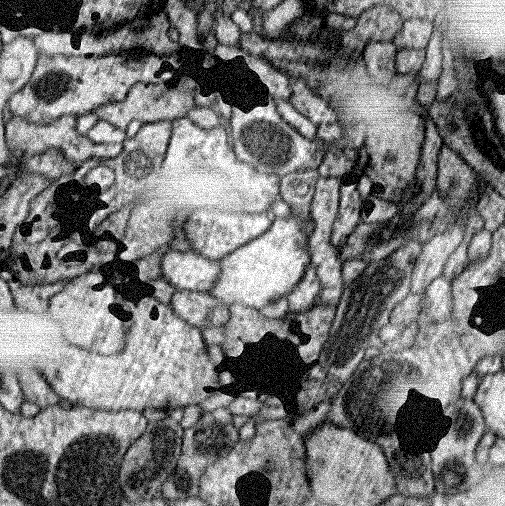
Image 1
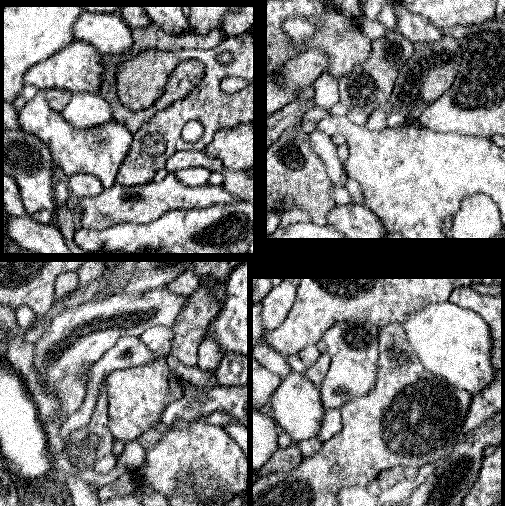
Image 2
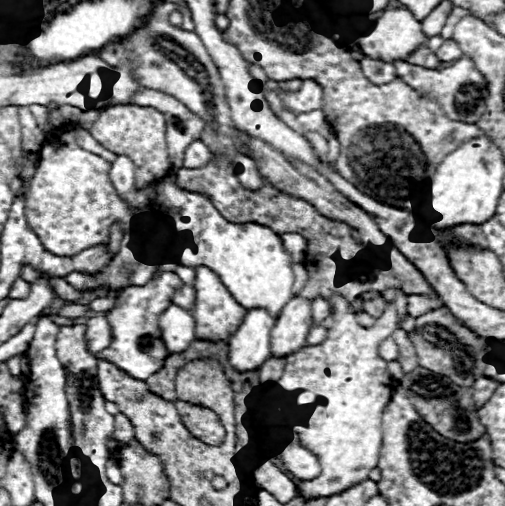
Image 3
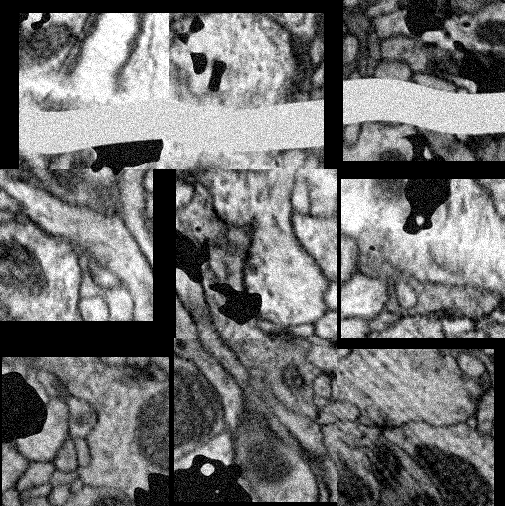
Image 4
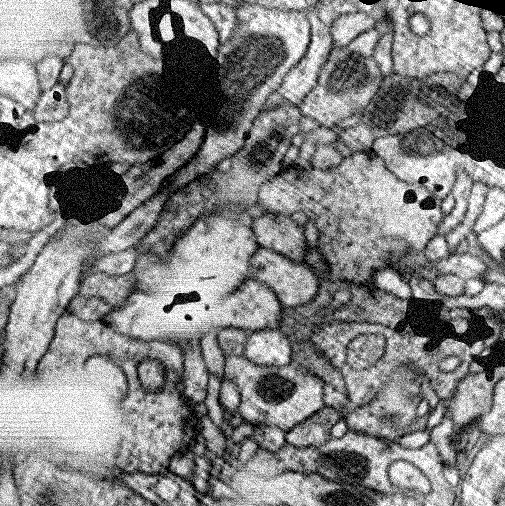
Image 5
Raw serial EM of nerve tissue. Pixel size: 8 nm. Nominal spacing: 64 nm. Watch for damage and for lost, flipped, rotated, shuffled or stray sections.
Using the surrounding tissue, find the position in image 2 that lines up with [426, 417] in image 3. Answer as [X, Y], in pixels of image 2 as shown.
[441, 89]

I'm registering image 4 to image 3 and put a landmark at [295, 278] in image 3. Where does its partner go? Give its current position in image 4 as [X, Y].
[301, 322]

